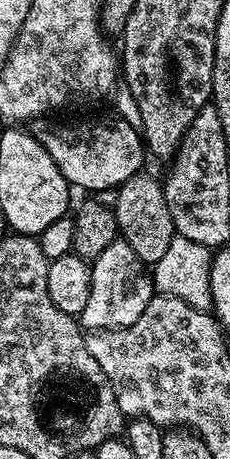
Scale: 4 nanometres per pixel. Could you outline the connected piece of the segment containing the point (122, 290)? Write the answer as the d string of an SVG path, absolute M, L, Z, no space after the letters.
M116 237L106 245L101 253L92 260L90 269L90 296L88 305L82 312L81 322L95 323L98 329L117 329L132 325L146 308L147 300L138 296L138 286L142 283L143 264L128 260L128 248L125 239Z

